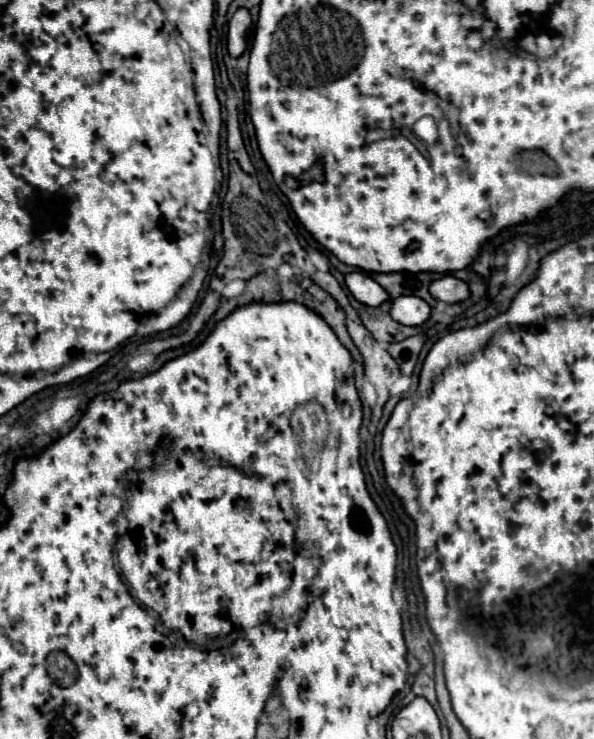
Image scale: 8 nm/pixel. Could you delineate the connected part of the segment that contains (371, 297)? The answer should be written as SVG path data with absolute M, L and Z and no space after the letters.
M352 272L346 276L346 286L354 294L354 298L366 306L380 306L390 298L390 294L368 274Z

